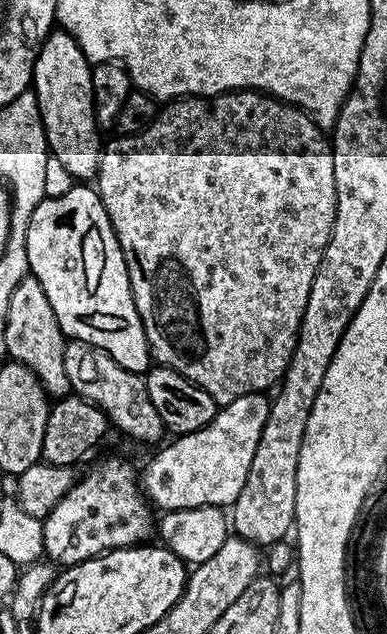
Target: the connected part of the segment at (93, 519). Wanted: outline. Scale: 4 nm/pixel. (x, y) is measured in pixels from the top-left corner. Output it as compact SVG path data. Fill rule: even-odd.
M111 459L100 467L95 467L87 476L76 478L69 493L57 501L53 513L42 520L44 543L43 549L46 558L55 565L64 568L72 567L86 559L94 559L104 551L115 551L119 547L137 547L148 542L151 534L157 531L156 516L151 516L152 504L149 502L142 486L140 476L123 459Z

